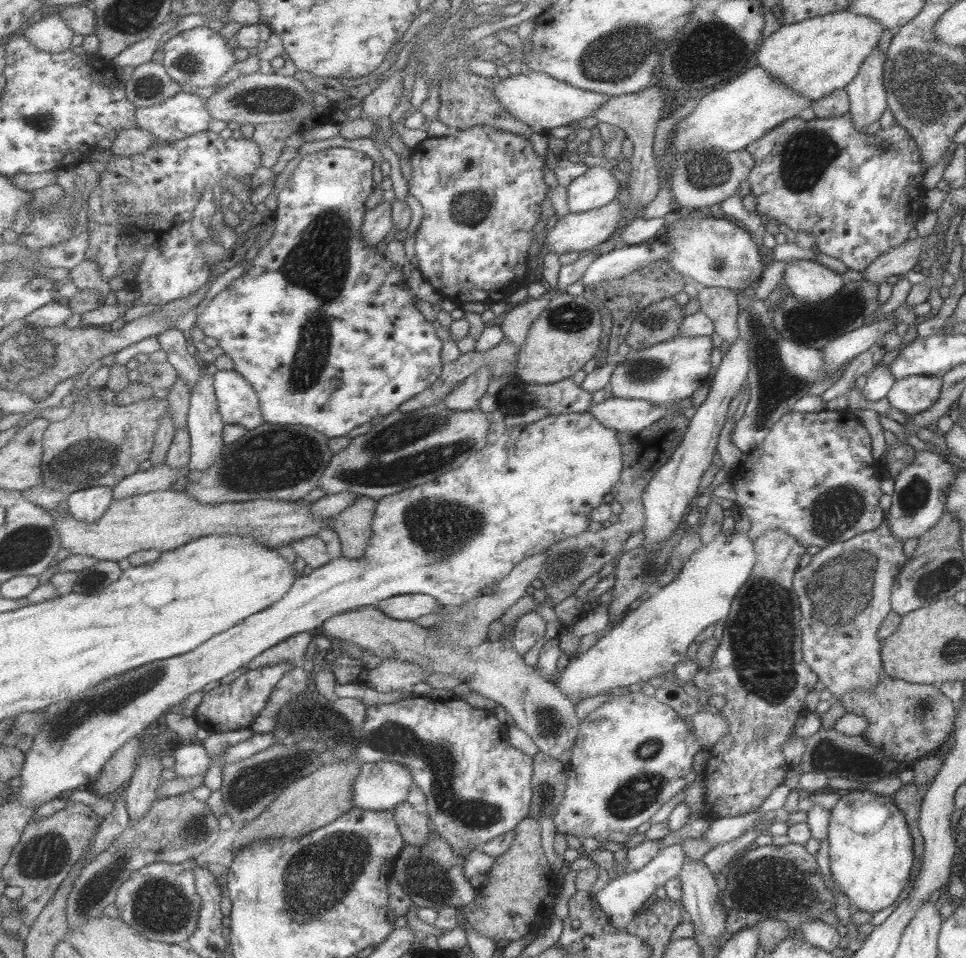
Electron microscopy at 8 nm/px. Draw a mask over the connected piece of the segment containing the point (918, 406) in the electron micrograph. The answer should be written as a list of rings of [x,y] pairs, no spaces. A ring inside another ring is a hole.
[[[909,375],[895,379],[886,399],[892,410],[905,415],[914,415],[927,410],[937,399],[941,390],[940,377],[931,375]]]

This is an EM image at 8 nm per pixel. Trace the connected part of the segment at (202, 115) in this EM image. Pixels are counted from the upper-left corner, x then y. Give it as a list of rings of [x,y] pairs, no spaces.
[[[179,91],[173,98],[163,104],[138,108],[138,126],[143,130],[151,132],[155,136],[152,146],[161,144],[175,144],[187,136],[193,136],[199,132],[206,131],[213,120],[211,112],[207,110],[207,99],[191,94],[191,92]]]

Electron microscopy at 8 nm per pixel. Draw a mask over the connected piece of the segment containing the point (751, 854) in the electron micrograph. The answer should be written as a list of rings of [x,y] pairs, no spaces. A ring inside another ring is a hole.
[[[788,842],[785,846],[752,846],[737,855],[725,868],[725,891],[719,891],[719,900],[725,908],[725,930],[737,932],[745,926],[753,927],[757,921],[763,919],[779,919],[787,923],[790,931],[799,927],[805,921],[819,919],[823,912],[833,912],[835,899],[833,893],[825,885],[825,880],[817,868],[814,854],[805,850],[805,845]]]

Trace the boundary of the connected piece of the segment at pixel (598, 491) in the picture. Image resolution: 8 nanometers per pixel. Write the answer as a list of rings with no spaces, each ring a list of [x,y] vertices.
[[[497,409],[493,411],[492,414],[488,443],[485,445],[485,448],[479,450],[477,454],[471,455],[459,468],[446,472],[435,481],[429,481],[426,482],[426,484],[421,484],[414,488],[409,488],[408,490],[378,499],[378,510],[377,513],[375,513],[375,534],[373,542],[367,547],[367,554],[362,559],[355,560],[345,555],[335,558],[329,561],[329,563],[325,563],[325,566],[314,569],[312,573],[306,576],[301,575],[297,581],[293,583],[293,587],[291,587],[289,594],[279,600],[278,603],[242,620],[237,626],[215,635],[211,640],[208,640],[194,651],[174,656],[170,659],[147,663],[139,668],[131,669],[122,675],[111,677],[111,679],[105,680],[101,685],[95,685],[94,688],[89,688],[77,696],[71,696],[59,703],[52,704],[51,707],[44,711],[44,716],[46,717],[45,724],[43,724],[42,732],[39,732],[39,735],[33,738],[33,746],[28,750],[26,764],[24,765],[24,770],[20,774],[22,778],[21,786],[16,790],[13,797],[19,800],[23,806],[31,808],[31,806],[38,807],[41,806],[41,804],[45,804],[45,802],[49,802],[49,800],[59,798],[59,794],[65,792],[65,790],[75,791],[83,788],[89,789],[94,782],[98,780],[98,777],[106,768],[107,762],[113,758],[114,754],[127,744],[129,739],[133,739],[135,736],[142,734],[143,730],[148,728],[149,724],[155,722],[159,716],[166,716],[171,706],[175,708],[181,705],[183,700],[186,700],[195,692],[200,692],[207,684],[219,681],[221,678],[225,678],[225,676],[229,676],[231,672],[239,670],[241,666],[247,667],[253,659],[262,655],[267,649],[273,648],[275,645],[282,643],[283,640],[290,639],[292,636],[301,633],[309,633],[311,630],[314,630],[314,628],[322,626],[327,619],[335,615],[359,607],[379,606],[382,600],[390,599],[392,596],[414,595],[415,593],[435,596],[441,605],[457,607],[463,605],[463,603],[467,603],[467,601],[479,598],[479,595],[483,594],[485,587],[494,587],[499,581],[507,578],[507,575],[511,574],[511,571],[526,558],[541,554],[541,552],[547,551],[548,548],[551,548],[551,546],[566,538],[579,536],[585,531],[588,531],[589,524],[591,524],[591,511],[601,504],[603,496],[614,487],[622,474],[622,446],[621,442],[618,440],[618,432],[615,429],[607,428],[606,425],[603,425],[596,417],[591,415],[589,411],[562,415],[549,414],[534,423],[510,427],[505,426],[505,413],[501,413],[501,411]]]

